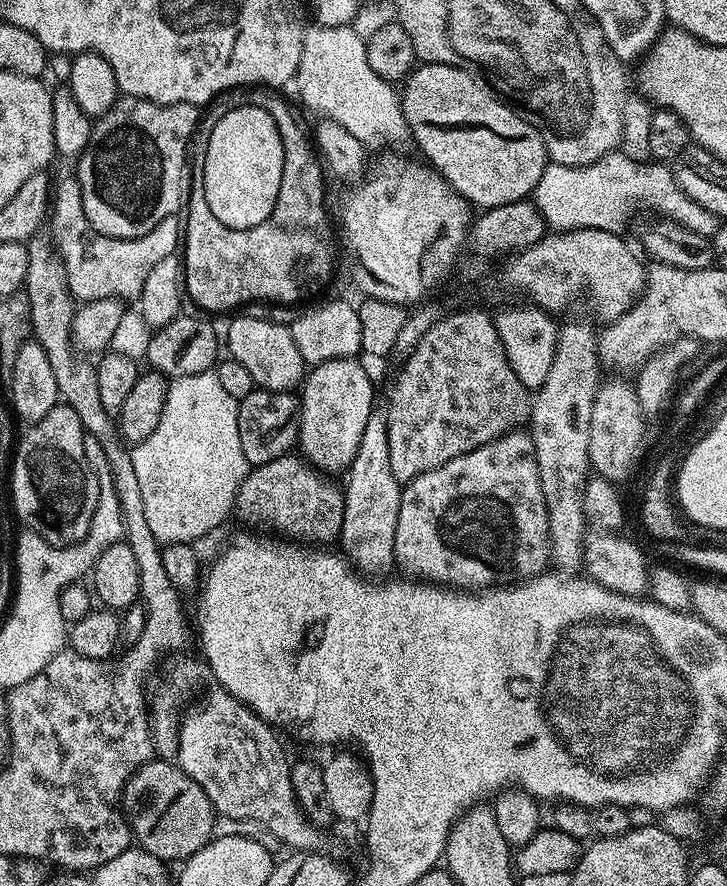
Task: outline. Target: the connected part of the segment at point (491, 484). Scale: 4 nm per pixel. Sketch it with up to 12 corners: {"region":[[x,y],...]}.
{"region":[[527,431],[403,485],[395,563],[457,590],[549,567]]}

